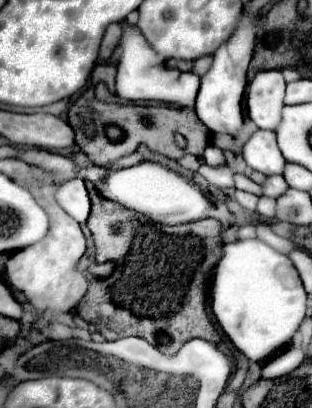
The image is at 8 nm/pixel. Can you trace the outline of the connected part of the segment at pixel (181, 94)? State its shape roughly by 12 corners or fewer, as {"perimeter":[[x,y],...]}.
{"perimeter":[[120,22],[116,96],[194,108],[196,74],[164,66],[138,26]]}

